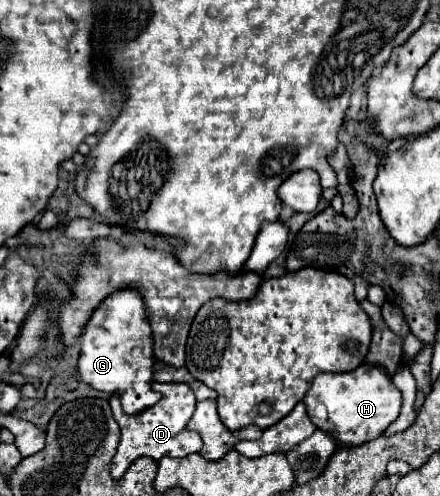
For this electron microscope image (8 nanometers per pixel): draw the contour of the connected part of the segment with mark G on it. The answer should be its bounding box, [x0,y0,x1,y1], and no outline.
[79,288,159,416]

